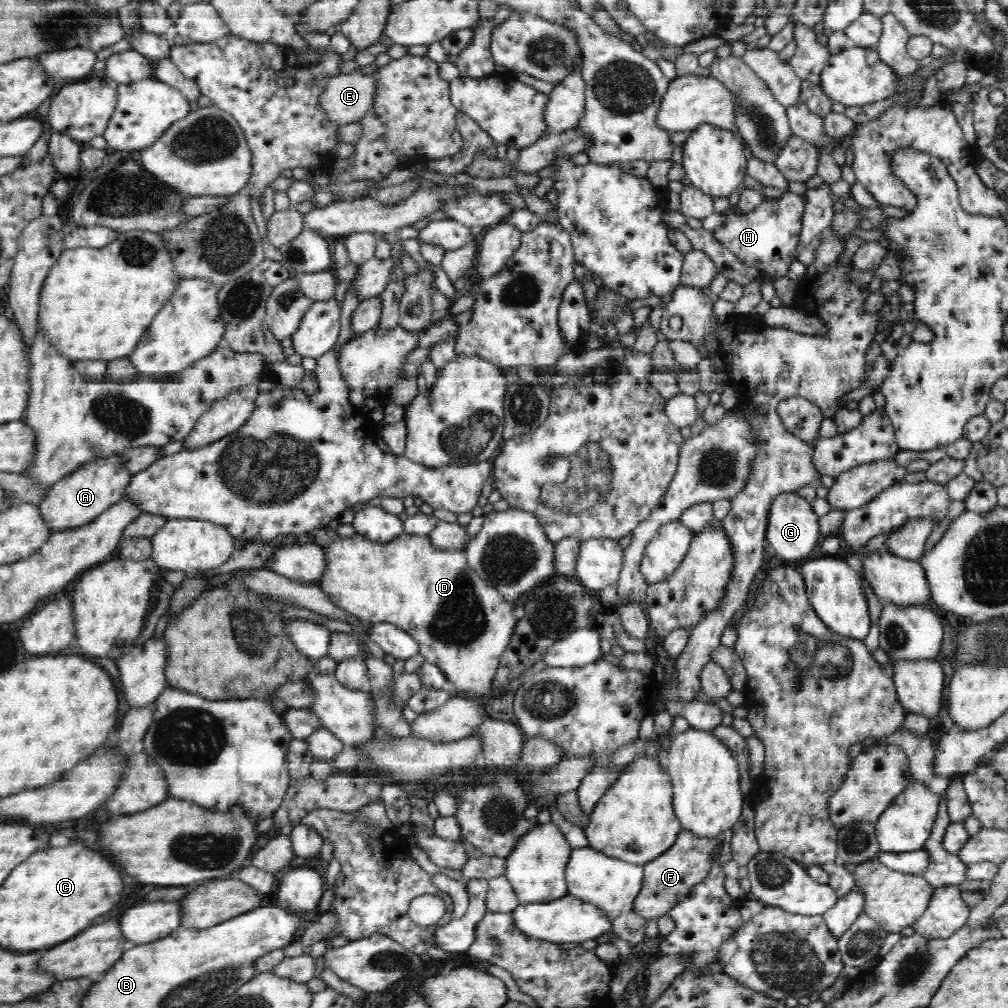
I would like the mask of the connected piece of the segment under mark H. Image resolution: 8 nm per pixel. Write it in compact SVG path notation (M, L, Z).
M785 192L778 199L765 198L760 206L756 206L746 216L743 216L738 205L732 206L720 215L726 217L724 224L720 224L720 228L712 227L711 231L714 239L728 248L742 264L757 268L774 280L779 279L786 276L797 250L806 204L805 198L800 194Z

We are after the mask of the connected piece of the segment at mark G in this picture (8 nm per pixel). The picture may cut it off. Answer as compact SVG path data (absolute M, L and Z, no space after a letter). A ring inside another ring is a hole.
M794 493L777 494L776 500L769 510L769 522L766 531L766 540L774 548L780 558L788 562L800 562L814 550L818 540L818 524L816 513L812 514L813 507L802 496Z

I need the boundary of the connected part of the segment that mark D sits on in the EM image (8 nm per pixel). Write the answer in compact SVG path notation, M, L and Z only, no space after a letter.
M358 533L339 536L323 550L328 565L316 584L329 594L334 606L359 620L390 623L413 635L420 644L420 656L443 670L458 695L482 698L491 695L500 659L514 634L512 606L502 598L501 591L474 572L463 550L440 550L433 546L429 535L406 533L387 543L368 540Z

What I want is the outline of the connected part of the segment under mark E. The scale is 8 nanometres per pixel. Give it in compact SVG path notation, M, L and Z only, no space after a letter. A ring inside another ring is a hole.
M357 71L332 77L321 94L320 105L325 117L340 125L359 121L376 98L377 79Z

